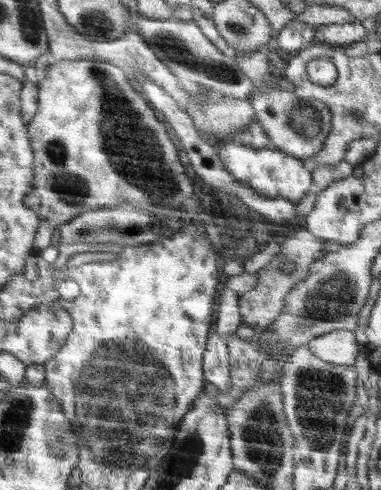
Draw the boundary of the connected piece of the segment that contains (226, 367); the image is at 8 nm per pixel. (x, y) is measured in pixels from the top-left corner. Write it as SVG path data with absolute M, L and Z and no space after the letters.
M210 331L203 371L206 382L217 386L219 390L227 390L231 386L229 358L229 345L226 343L225 335Z

